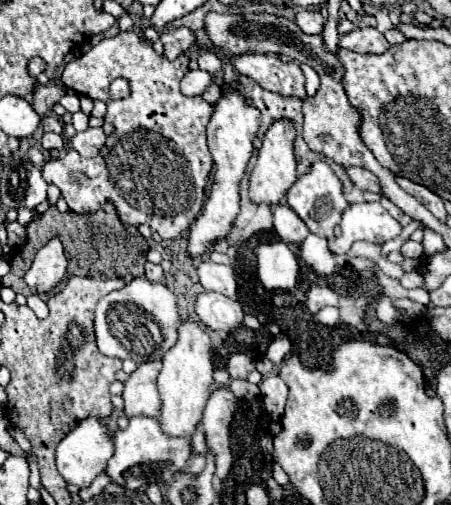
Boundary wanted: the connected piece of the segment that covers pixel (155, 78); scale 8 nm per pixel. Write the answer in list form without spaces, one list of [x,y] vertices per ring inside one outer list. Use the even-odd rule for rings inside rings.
[[[134,31],[118,33],[112,39],[102,39],[88,53],[64,67],[62,83],[80,95],[104,101],[108,107],[106,119],[114,121],[116,127],[104,151],[100,151],[100,155],[96,155],[94,159],[86,159],[72,149],[62,159],[50,159],[44,163],[42,177],[46,179],[46,183],[54,183],[60,189],[70,211],[96,213],[106,201],[110,201],[116,207],[122,223],[134,227],[146,223],[162,239],[176,239],[190,227],[206,199],[204,191],[210,181],[210,171],[214,163],[206,145],[206,125],[212,115],[212,105],[206,103],[202,97],[186,97],[180,93],[180,79],[186,71],[186,55],[180,55],[176,61],[166,61]],[[118,77],[130,81],[130,95],[124,99],[110,99],[108,87]]]

